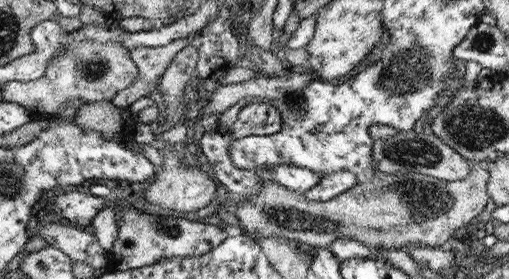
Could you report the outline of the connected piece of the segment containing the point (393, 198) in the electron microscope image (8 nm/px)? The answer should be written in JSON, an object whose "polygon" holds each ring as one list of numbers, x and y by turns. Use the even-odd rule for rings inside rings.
{"polygon":[[477,161,467,179,449,182,420,173,396,172,387,174,375,172,371,181,362,179,343,194,325,202,309,200,304,193,285,188,277,181,266,180,258,195,247,197,236,204,235,216,243,227,243,233,257,242,279,236,298,241,302,246,329,247,339,238,358,241,367,247,400,248,412,243,425,247,441,247,455,234,457,229,466,227,473,218,477,218,482,210,491,202,488,195,488,180,491,178,491,162]]}

